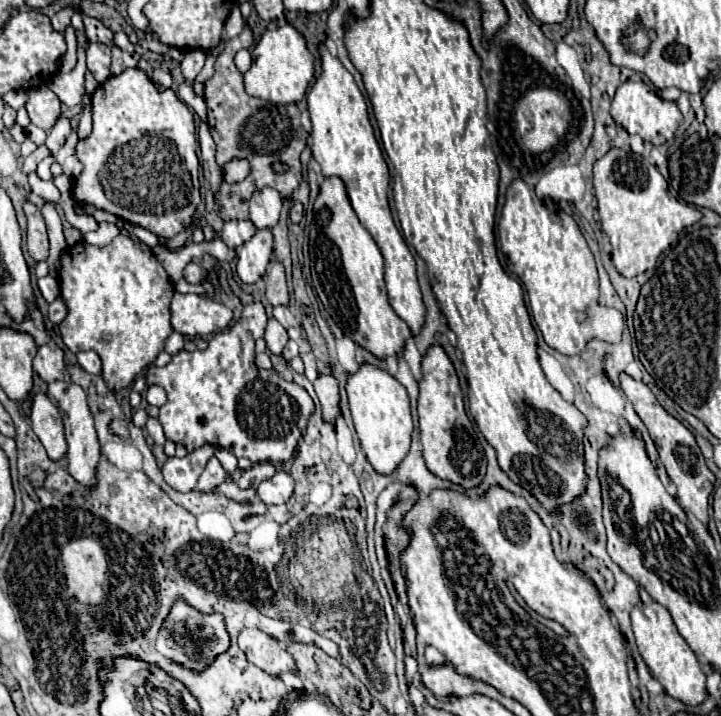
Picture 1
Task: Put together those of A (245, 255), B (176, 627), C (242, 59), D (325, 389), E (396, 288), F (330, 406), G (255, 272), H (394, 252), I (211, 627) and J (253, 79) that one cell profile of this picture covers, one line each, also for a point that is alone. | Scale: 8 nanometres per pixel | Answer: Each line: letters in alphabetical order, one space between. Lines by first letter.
A G
B I
C
D F
E H
J

